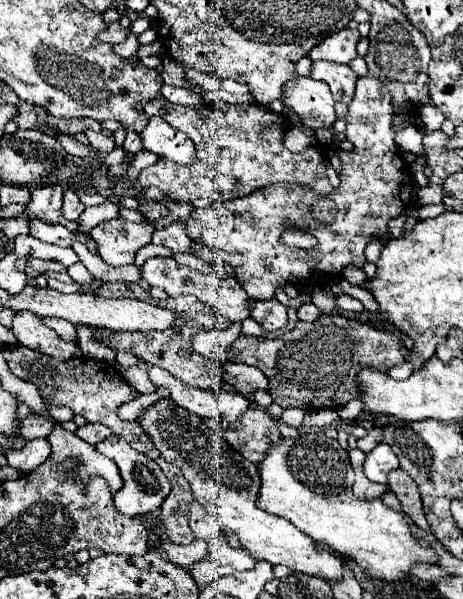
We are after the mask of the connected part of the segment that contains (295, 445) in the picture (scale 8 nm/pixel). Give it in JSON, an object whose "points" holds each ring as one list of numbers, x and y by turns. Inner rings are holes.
{"points":[[307,433,303,437,295,439,281,439,273,451,259,463,261,469,261,491,257,499,257,507,263,511,283,517,291,521,301,533,311,537,317,543,327,545,331,551,353,559,371,579,385,581,385,583,397,583,397,581,407,581,411,577,411,567,417,563,425,565,437,565,439,555,419,537,411,535,409,529,409,517,389,509,383,505,381,499,375,501,363,501,353,495,351,485,355,479,353,467,349,463,347,451,335,441,325,435,317,433]]}

